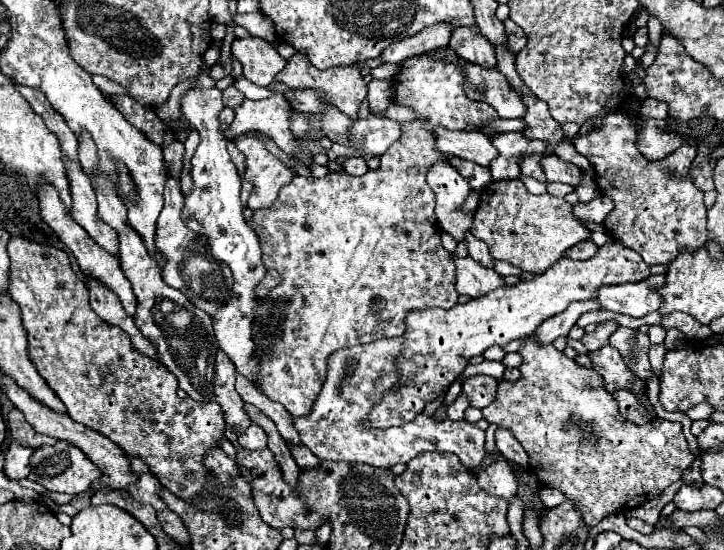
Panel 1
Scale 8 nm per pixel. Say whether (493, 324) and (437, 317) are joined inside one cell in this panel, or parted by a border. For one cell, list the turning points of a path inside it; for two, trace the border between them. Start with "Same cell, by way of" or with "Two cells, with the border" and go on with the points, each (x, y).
Same cell, by way of (500, 317), (485, 312), (446, 330)

